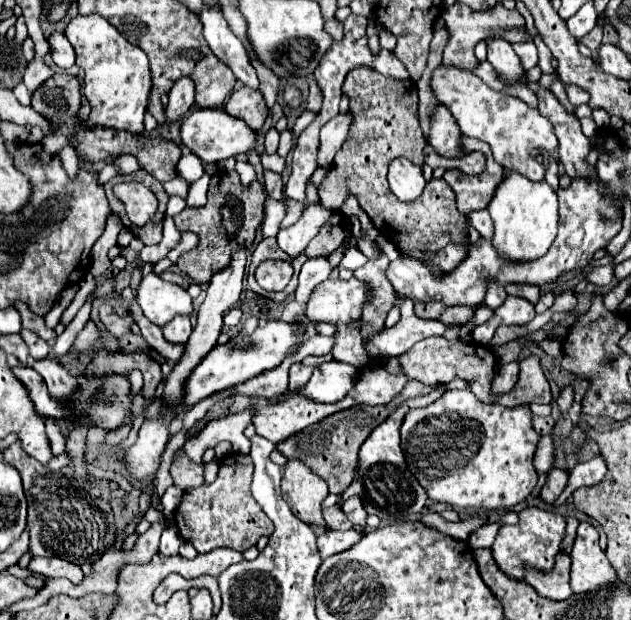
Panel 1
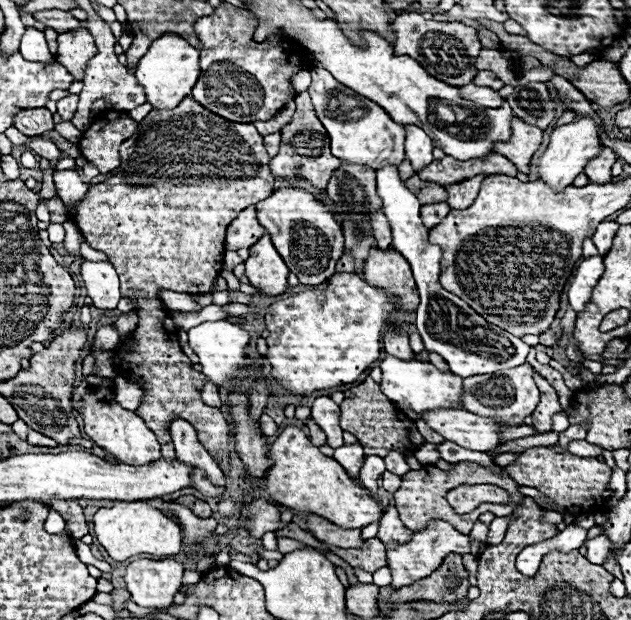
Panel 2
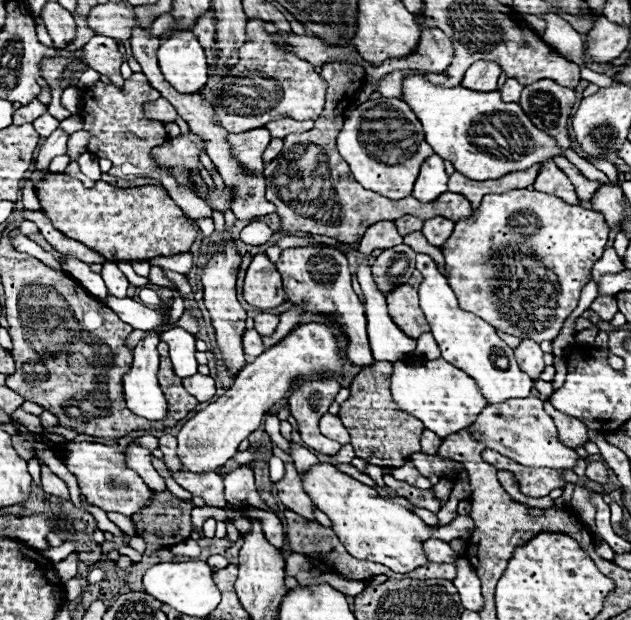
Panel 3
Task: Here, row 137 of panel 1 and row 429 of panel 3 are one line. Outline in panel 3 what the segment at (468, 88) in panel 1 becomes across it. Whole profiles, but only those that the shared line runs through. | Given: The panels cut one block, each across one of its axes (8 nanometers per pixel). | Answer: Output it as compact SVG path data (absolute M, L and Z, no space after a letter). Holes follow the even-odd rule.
M528 396L528 398L510 398L502 404L488 404L476 418L474 424L470 424L470 436L476 440L476 442L482 442L486 448L490 450L496 450L500 452L502 456L522 464L522 466L530 466L530 468L564 468L564 470L570 470L574 464L576 464L576 458L578 454L560 444L558 442L558 436L556 436L556 426L552 422L552 418L544 412L542 408L542 400L540 398L534 398L534 396Z

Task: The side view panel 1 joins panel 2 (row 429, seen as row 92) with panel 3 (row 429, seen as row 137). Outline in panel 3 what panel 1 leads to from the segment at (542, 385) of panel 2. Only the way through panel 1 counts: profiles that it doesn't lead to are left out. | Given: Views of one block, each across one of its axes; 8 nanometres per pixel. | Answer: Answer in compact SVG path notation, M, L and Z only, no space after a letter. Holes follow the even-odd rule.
M544 402L544 410L554 418L554 424L558 430L558 440L562 444L576 448L576 446L584 446L584 442L588 442L586 426L582 422L578 422L578 418L554 410L554 406L550 402Z

